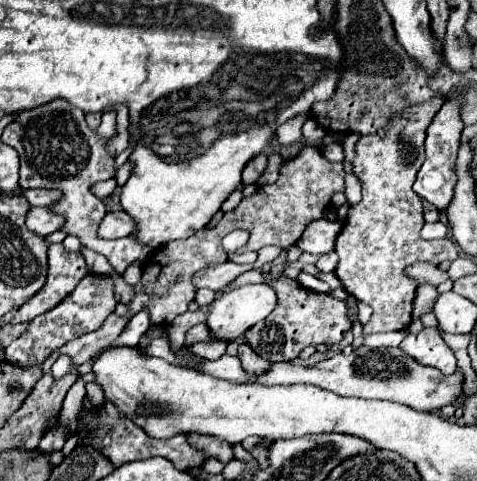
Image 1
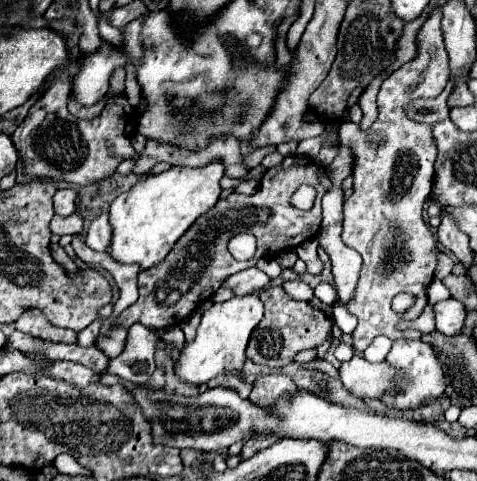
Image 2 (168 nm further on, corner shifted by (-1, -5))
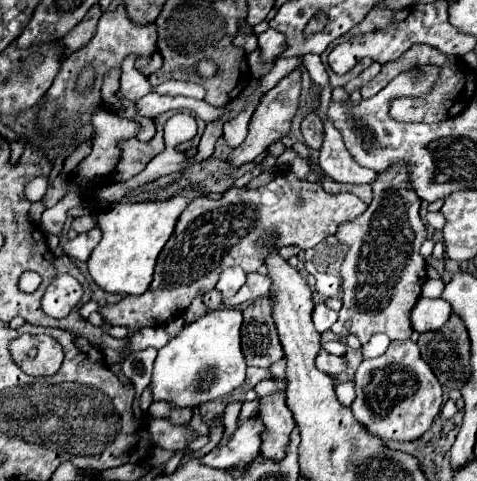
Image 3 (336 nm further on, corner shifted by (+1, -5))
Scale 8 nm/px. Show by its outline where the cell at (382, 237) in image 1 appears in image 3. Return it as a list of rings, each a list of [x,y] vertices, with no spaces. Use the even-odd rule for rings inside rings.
[[[392,164],[388,170],[378,172],[376,180],[370,184],[374,198],[364,214],[350,222],[342,222],[338,226],[338,240],[348,246],[348,254],[342,264],[342,310],[338,312],[338,320],[332,326],[332,332],[338,336],[356,334],[362,344],[366,344],[374,334],[382,332],[390,340],[408,340],[414,332],[410,322],[410,312],[420,298],[422,284],[428,280],[426,276],[426,260],[420,256],[420,246],[428,238],[428,230],[420,218],[420,198],[410,184],[410,172],[406,164]]]

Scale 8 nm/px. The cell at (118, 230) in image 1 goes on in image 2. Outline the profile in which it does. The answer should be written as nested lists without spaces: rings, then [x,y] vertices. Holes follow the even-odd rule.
[[[100,214],[90,222],[90,228],[86,232],[86,244],[92,250],[104,252],[110,246],[110,224],[108,224],[108,214]]]

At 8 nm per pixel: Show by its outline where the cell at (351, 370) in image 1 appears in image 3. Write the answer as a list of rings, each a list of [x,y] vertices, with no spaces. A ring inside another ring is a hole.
[[[322,350],[320,356],[318,356],[318,366],[328,376],[338,376],[338,374],[342,374],[342,372],[348,370],[348,358],[334,356],[334,354],[328,354],[326,350]]]

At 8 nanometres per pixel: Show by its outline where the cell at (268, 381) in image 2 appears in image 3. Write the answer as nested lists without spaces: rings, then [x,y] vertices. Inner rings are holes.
[[[278,390],[260,398],[258,418],[266,426],[262,432],[262,456],[282,460],[290,432],[296,426],[292,412],[286,406],[286,392]]]

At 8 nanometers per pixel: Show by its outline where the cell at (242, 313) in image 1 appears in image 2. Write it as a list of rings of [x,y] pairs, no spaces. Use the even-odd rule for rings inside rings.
[[[256,294],[234,296],[228,302],[214,304],[202,314],[202,322],[196,330],[194,340],[182,346],[180,356],[174,362],[176,376],[192,386],[208,384],[216,376],[240,376],[246,362],[244,350],[248,346],[252,328],[256,328],[256,324],[262,320],[262,314],[264,306],[260,304],[260,298]]]

